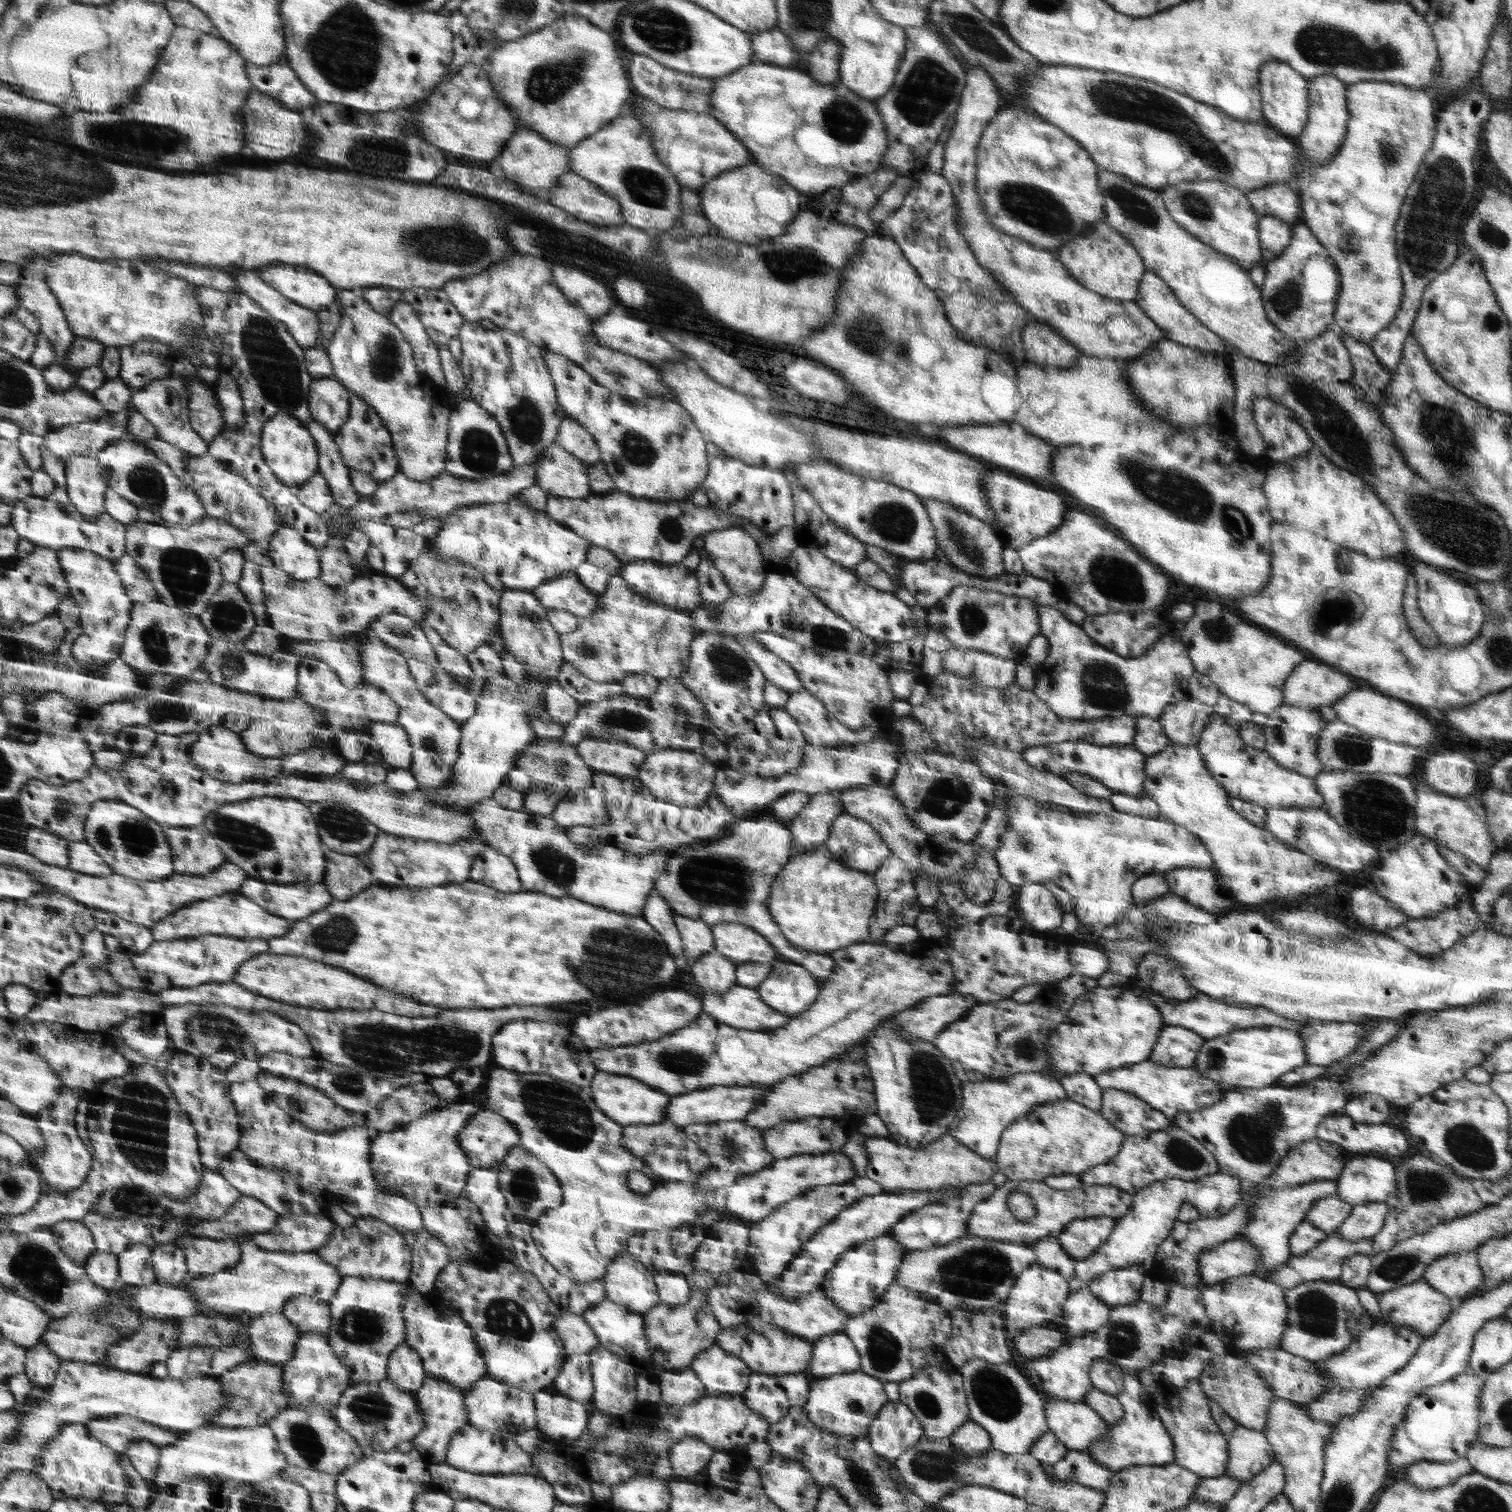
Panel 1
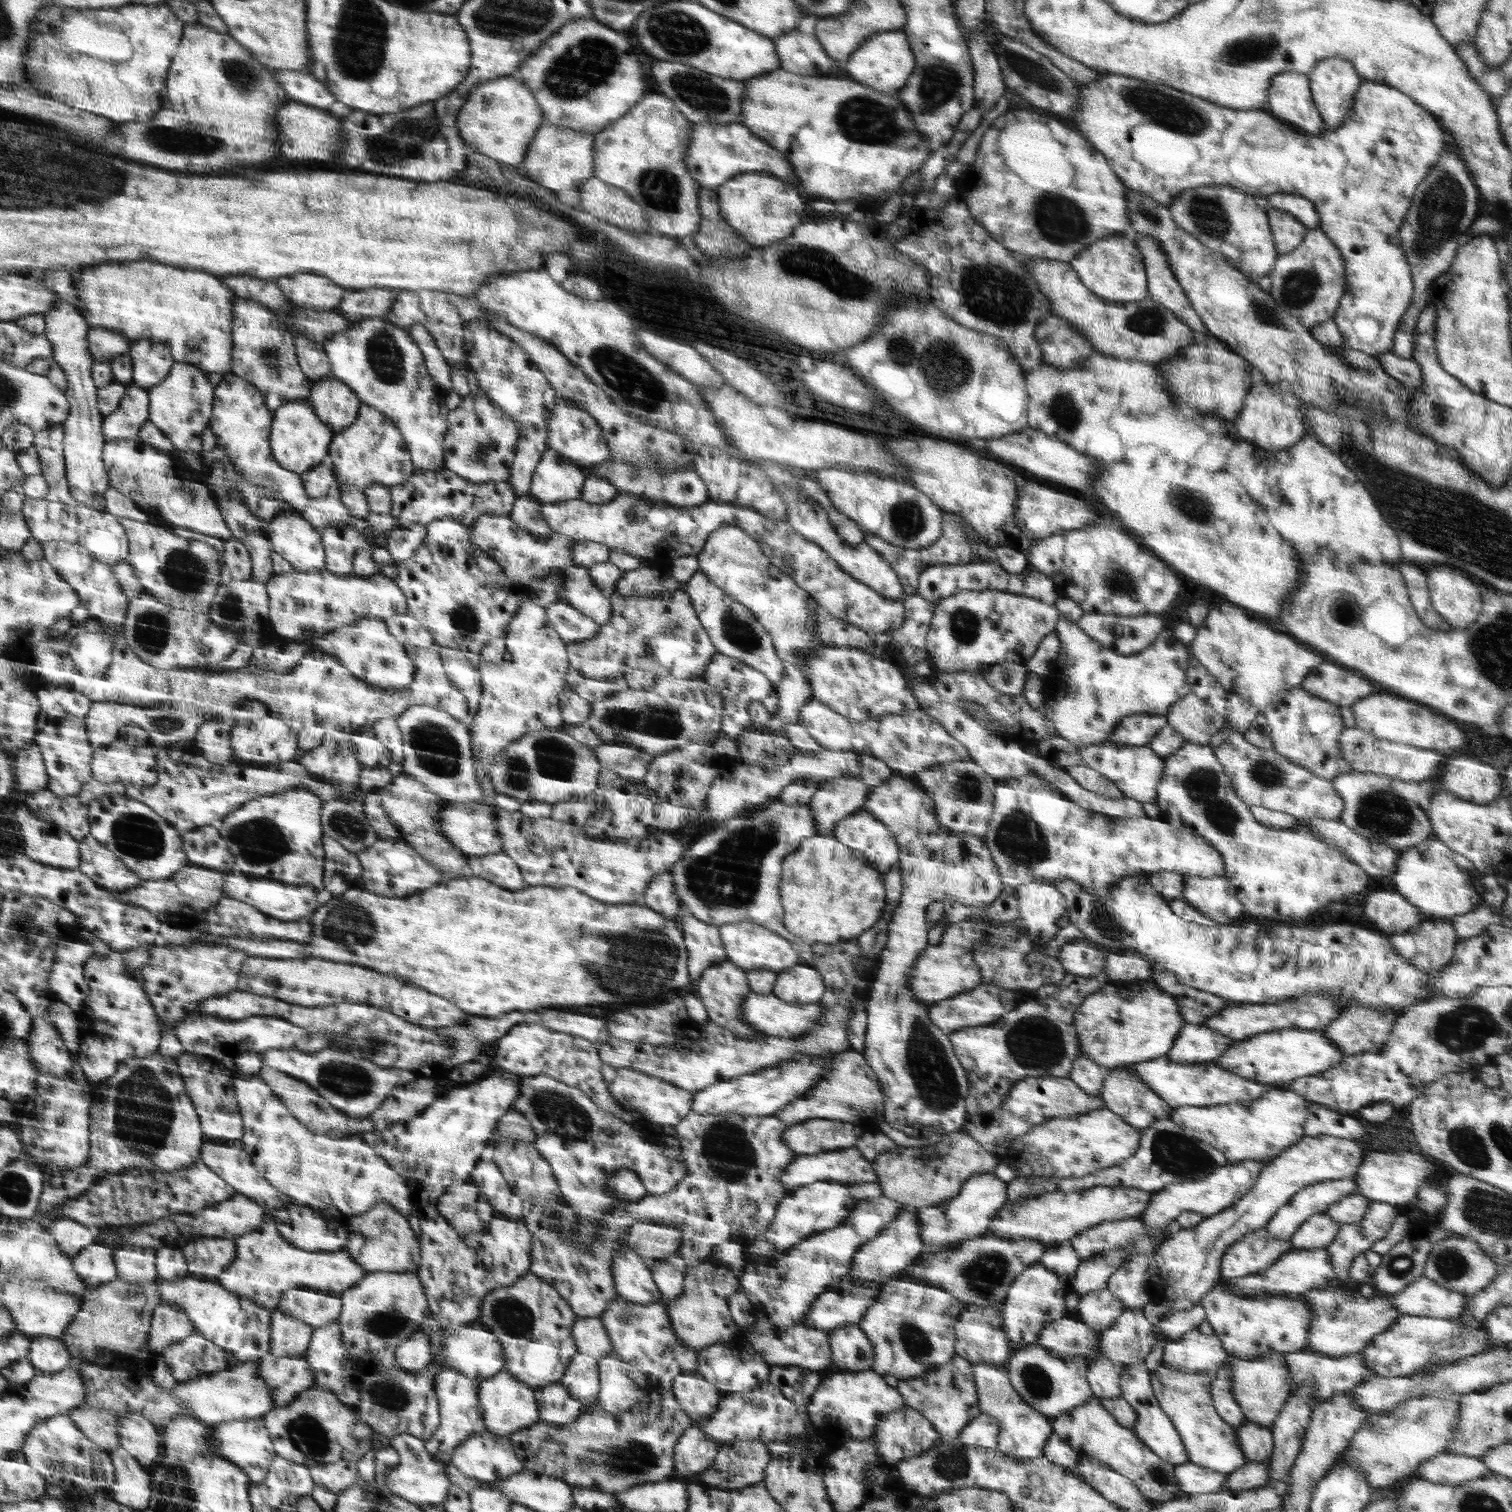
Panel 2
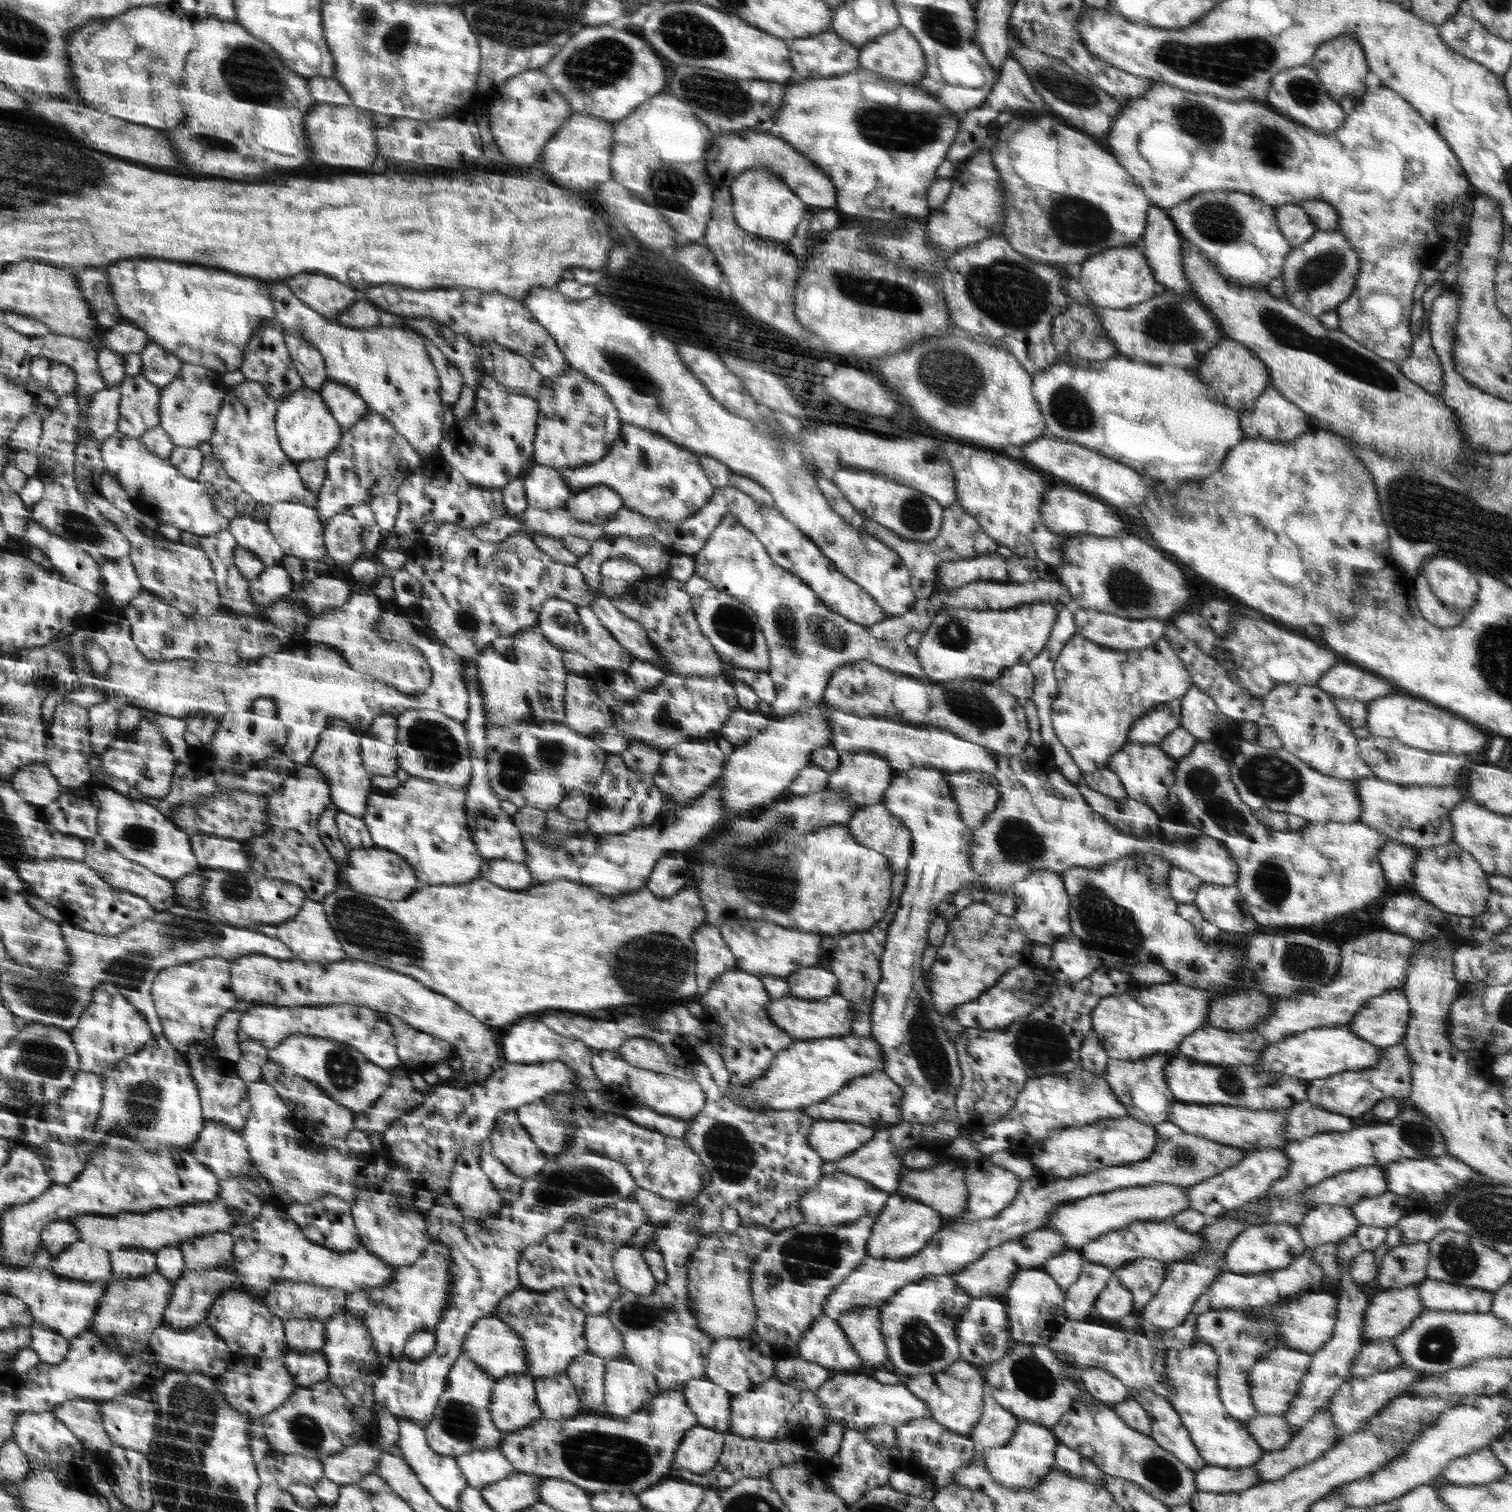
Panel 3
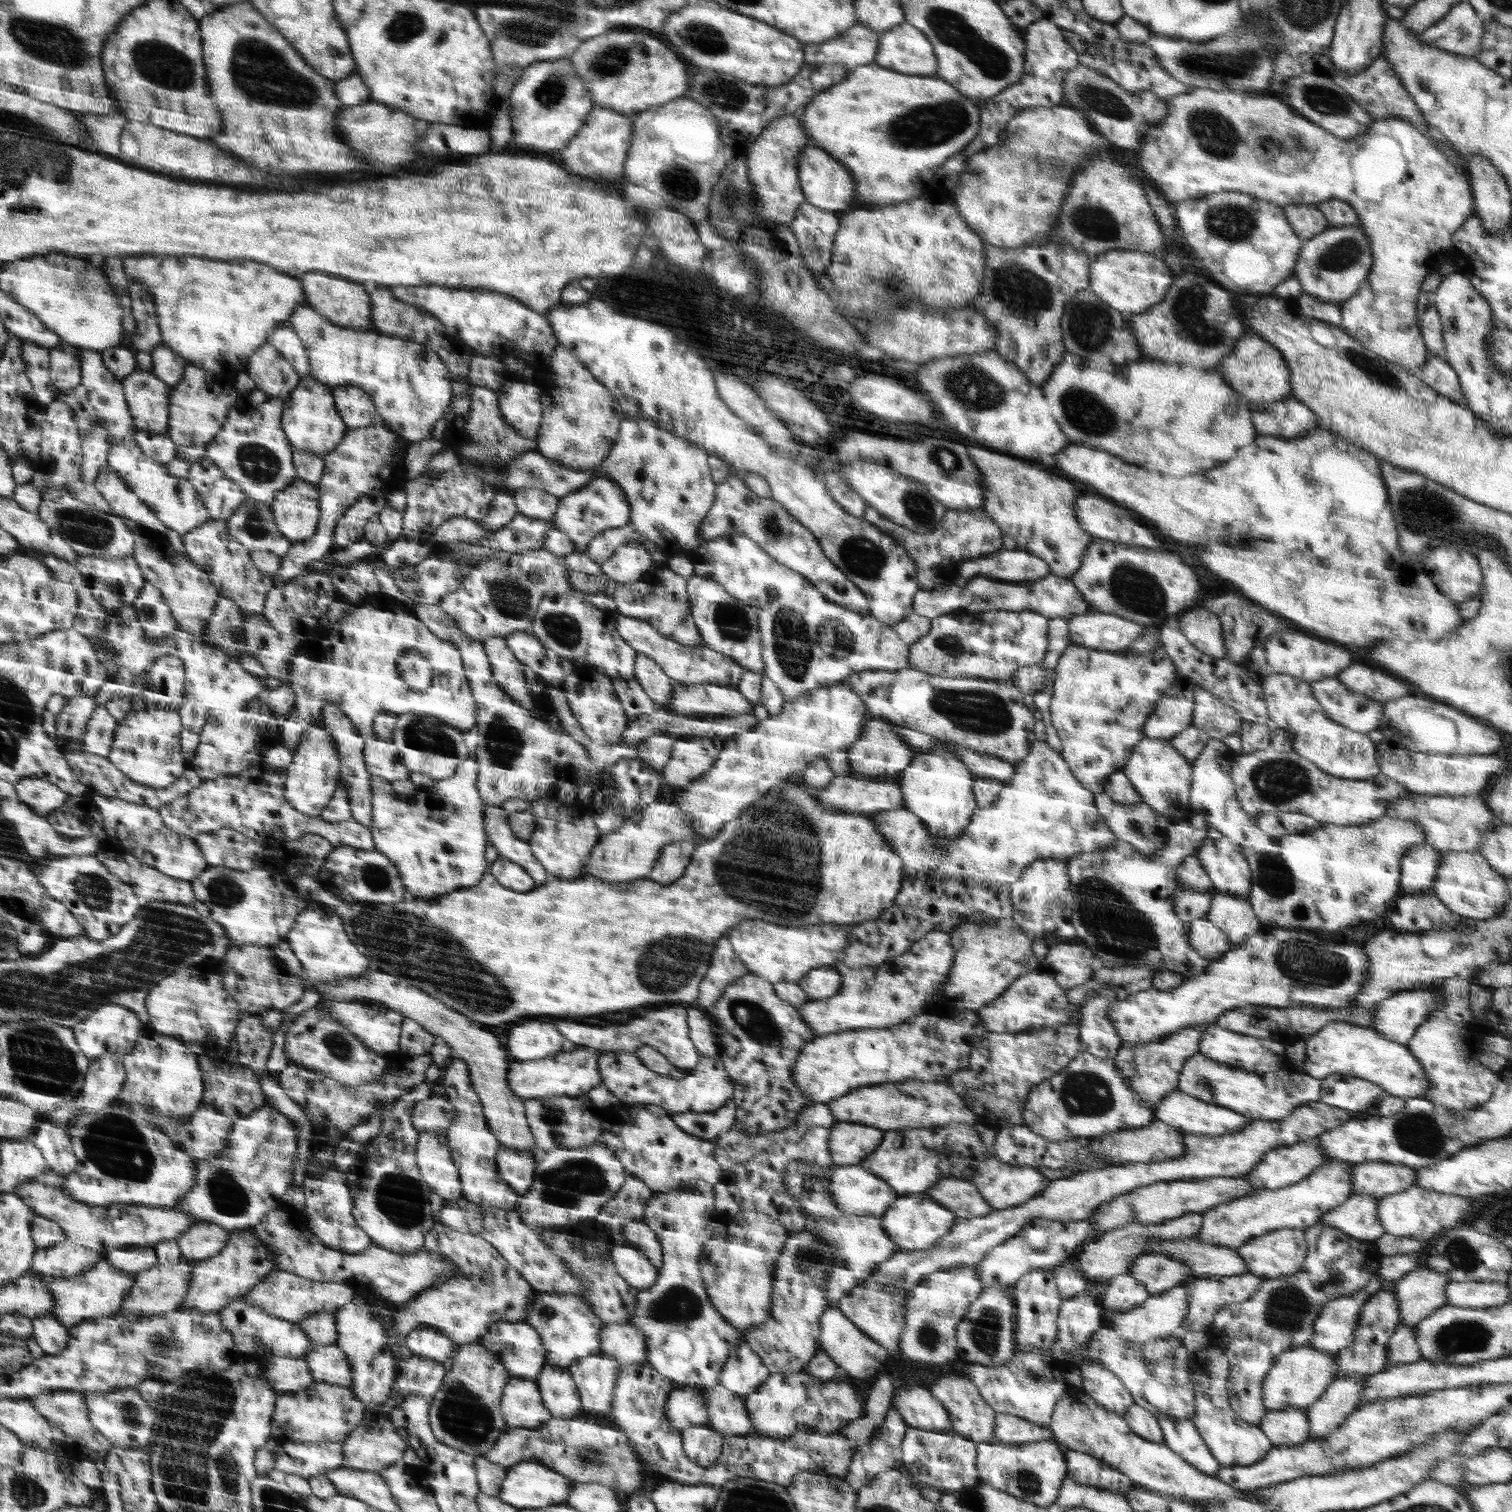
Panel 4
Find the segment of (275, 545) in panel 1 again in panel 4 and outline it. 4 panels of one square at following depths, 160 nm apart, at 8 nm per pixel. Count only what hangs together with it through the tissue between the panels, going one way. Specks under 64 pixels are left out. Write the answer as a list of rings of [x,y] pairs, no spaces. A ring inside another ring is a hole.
[[[300,478],[275,496],[271,508],[276,525],[293,545],[306,541],[318,530],[320,498],[318,486]]]

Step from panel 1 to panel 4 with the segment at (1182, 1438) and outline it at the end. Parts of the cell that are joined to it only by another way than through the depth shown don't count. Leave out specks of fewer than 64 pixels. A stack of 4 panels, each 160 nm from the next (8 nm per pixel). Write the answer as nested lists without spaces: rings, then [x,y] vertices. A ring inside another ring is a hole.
[[[1210,1347],[1208,1350],[1191,1351],[1188,1364],[1194,1389],[1195,1413],[1191,1421],[1212,1456],[1222,1467],[1248,1466],[1263,1459],[1273,1444],[1257,1425],[1242,1420],[1231,1409],[1226,1384],[1230,1370],[1227,1356],[1218,1348]]]

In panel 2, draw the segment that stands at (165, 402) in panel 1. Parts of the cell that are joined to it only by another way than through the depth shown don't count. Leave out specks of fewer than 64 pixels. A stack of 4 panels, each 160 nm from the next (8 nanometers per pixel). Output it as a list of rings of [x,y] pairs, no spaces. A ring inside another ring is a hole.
[[[174,363],[170,374],[163,382],[150,388],[149,421],[159,428],[176,450],[203,452],[202,435],[209,427],[215,387],[209,382],[206,373],[186,363]]]

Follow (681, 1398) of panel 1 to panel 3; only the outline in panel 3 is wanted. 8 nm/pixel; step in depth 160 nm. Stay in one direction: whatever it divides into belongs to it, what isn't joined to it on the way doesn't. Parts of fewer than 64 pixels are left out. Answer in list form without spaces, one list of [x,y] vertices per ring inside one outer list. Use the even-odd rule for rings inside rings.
[[[708,1378],[691,1380],[682,1391],[698,1425],[728,1433],[732,1426],[732,1392]]]

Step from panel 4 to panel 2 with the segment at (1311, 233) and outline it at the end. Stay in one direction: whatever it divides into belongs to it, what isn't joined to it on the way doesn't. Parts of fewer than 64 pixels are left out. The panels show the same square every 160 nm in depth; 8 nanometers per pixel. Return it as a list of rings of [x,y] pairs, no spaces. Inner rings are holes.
[[[1270,207],[1266,211],[1278,255],[1289,254],[1302,244],[1308,232],[1305,224],[1284,210]]]

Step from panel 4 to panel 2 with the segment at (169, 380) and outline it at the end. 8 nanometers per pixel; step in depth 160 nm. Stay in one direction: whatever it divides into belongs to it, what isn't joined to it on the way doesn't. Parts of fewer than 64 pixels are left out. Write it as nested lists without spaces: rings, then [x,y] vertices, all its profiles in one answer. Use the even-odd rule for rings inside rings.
[[[144,339],[135,341],[128,354],[134,366],[131,383],[148,390],[163,382],[175,363],[167,346]]]

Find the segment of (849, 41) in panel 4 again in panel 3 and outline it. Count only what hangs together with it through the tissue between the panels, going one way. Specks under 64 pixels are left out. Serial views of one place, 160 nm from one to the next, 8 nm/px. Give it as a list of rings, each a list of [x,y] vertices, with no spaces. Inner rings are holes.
[[[836,33],[789,40],[795,76],[819,79],[843,75],[859,66],[859,50]]]

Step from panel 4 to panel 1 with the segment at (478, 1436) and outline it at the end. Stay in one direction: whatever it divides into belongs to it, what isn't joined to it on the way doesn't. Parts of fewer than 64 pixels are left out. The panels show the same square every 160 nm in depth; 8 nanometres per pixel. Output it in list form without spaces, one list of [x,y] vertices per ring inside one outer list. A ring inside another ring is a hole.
[[[433,1376],[424,1379],[423,1386],[415,1391],[415,1396],[418,1396],[420,1407],[423,1409],[423,1420],[426,1420],[426,1428],[410,1441],[429,1465],[447,1462],[447,1451],[451,1439],[460,1429],[469,1424],[464,1404],[464,1392],[464,1389],[451,1384],[451,1381],[438,1380]]]

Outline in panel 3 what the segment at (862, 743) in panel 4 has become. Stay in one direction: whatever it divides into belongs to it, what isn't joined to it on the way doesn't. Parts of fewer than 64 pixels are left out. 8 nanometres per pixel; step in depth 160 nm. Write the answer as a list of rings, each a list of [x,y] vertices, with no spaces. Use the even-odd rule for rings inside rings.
[[[865,751],[842,754],[842,764],[829,773],[827,788],[841,796],[846,796],[848,801],[854,801],[859,806],[872,806],[884,800],[888,788],[894,782],[896,771],[891,768],[891,762],[880,754],[866,753]]]

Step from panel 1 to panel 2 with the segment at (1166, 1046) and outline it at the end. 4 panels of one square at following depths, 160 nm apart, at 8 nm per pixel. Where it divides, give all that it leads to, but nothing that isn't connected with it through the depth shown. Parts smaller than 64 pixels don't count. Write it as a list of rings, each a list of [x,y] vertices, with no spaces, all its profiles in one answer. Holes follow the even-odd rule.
[[[1184,1023],[1166,1057],[1178,1063],[1212,1062],[1221,1057],[1235,1040],[1205,1026]]]

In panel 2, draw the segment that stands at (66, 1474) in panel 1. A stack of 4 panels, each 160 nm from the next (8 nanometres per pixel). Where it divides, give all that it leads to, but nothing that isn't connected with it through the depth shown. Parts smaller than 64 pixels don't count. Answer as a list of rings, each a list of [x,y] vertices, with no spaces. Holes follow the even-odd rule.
[[[69,1414],[50,1417],[37,1424],[22,1452],[47,1482],[63,1486],[69,1492],[92,1496],[101,1489],[109,1491],[115,1484],[115,1468],[108,1451],[100,1448]]]

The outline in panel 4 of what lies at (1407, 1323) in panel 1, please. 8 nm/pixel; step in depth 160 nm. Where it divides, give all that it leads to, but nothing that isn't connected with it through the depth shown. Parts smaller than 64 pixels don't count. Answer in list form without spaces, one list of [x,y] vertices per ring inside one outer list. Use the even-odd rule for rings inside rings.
[[[1492,1281],[1450,1282],[1445,1288],[1448,1305],[1464,1308],[1490,1308],[1509,1302],[1511,1288],[1507,1283]]]

